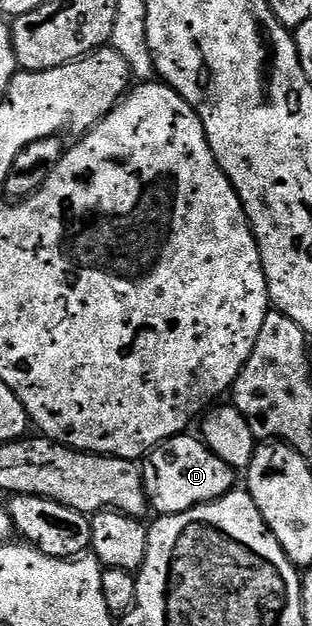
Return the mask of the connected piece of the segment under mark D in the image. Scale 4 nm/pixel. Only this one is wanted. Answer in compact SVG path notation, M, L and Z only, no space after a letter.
M182 435L157 445L144 458L141 474L152 508L161 515L191 511L232 493L238 484L235 469L208 448L200 436Z

